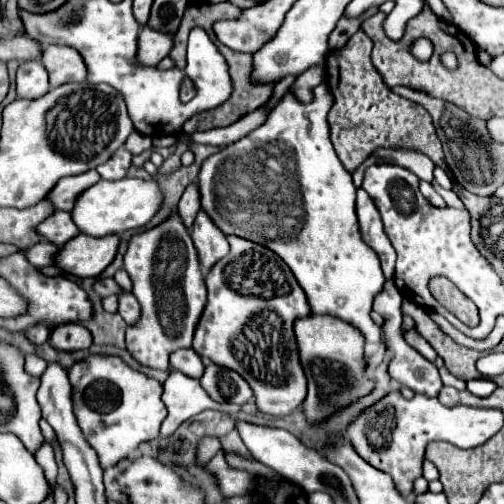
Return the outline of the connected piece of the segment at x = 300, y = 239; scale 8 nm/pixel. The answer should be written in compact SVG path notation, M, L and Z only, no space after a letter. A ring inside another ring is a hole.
M325 83L315 87L315 99L307 105L285 93L281 103L269 113L265 125L211 155L203 163L197 177L197 189L201 195L201 209L225 235L237 235L265 245L293 269L295 279L305 289L313 313L353 323L365 335L369 345L377 345L381 343L381 329L371 319L371 303L381 291L385 277L377 253L363 241L359 231L351 173L341 165L329 139L327 113L331 103L333 95Z

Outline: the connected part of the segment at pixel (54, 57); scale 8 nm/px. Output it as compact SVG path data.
M47 45L41 63L49 71L51 87L59 87L63 83L81 83L87 77L87 67L77 49L69 45Z

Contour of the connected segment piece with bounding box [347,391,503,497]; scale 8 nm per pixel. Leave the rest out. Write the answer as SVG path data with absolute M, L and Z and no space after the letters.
M399 391L389 393L383 397L379 403L369 407L365 413L359 415L357 421L349 425L347 437L353 443L353 449L375 469L381 469L393 477L393 483L397 491L403 497L409 497L413 491L413 481L421 477L421 463L423 463L423 453L427 443L431 441L447 441L459 449L471 449L477 445L483 445L487 439L491 439L499 429L503 427L503 413L499 409L473 409L473 407L445 407L441 405L435 397L425 397L425 395L415 395L413 399L405 399Z

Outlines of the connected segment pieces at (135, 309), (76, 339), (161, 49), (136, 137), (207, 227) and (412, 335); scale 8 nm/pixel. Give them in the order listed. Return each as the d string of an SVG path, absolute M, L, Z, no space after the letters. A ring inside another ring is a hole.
M123 291L119 295L119 315L125 319L127 325L131 325L131 323L135 325L139 315L141 315L141 307L139 307L137 299L129 291Z
M65 323L61 327L55 327L49 345L57 347L59 351L81 351L91 347L91 333L81 323Z
M149 25L141 27L139 51L137 51L137 59L141 65L157 65L163 57L169 55L171 47L173 47L173 35L171 33L157 31Z
M133 131L133 133L129 135L127 143L125 143L125 149L129 149L133 155L139 155L139 153L151 149L151 139L145 139L145 137L141 137L137 131Z
M201 213L193 223L191 239L197 249L197 257L201 261L203 271L209 271L219 259L223 259L229 253L227 237L221 235L221 231L217 231L217 227L213 227L209 219L205 219L205 215Z
M411 329L411 331L407 331L405 335L405 341L415 349L415 351L419 351L425 359L429 359L429 361L435 361L435 357L437 357L437 353L435 353L435 349L415 331L415 329Z

